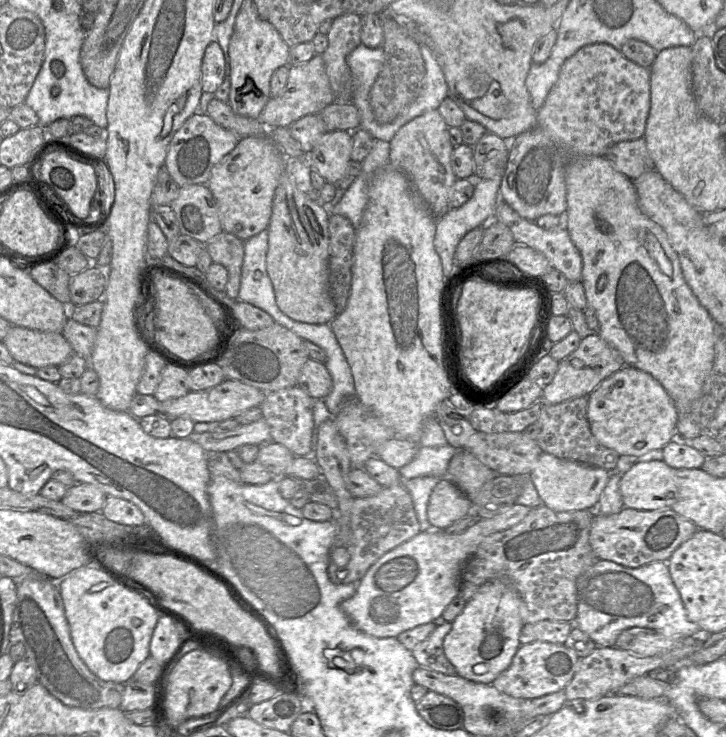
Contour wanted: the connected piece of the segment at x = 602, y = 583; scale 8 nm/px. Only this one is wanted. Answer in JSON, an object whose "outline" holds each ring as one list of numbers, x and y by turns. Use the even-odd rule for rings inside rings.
{"outline":[[598,559,578,577,576,588,578,610,573,624,599,647,614,647,619,634,632,627,652,629,666,637,701,637,700,627,687,617,667,562,630,568]]}

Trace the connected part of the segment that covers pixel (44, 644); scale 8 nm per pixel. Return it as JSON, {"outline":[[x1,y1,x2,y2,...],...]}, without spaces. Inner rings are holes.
{"outline":[[47,576,42,579,13,579,17,584,16,605,10,628,10,645,22,643,26,649,26,659,34,666,37,681,47,691,69,707,86,710,101,708,119,708,124,684,108,682,96,676,78,655,70,636,70,629,64,613,63,601,58,589,60,580,52,580]]}

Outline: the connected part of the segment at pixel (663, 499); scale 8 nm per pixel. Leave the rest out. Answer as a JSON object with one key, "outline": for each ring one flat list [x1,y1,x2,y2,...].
{"outline":[[663,460,637,462,622,474,619,490,625,508,671,508,678,494,675,469]]}

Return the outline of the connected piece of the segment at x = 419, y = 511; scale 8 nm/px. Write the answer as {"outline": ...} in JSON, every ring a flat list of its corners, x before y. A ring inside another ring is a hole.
{"outline":[[421,476,403,481,404,487,412,498,421,532,432,530,427,516,427,507,430,495,440,480,441,477]]}

